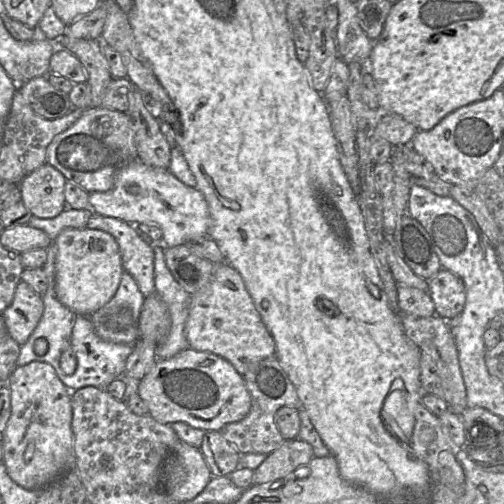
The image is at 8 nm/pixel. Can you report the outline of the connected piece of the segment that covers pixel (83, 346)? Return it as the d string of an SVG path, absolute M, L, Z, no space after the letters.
M83 315L75 317L71 346L77 358L77 368L72 375L60 374L63 378L62 383L70 391L76 391L88 386L107 388L113 380L124 375L127 358L134 347L134 345L112 343L101 339L95 331L91 318Z

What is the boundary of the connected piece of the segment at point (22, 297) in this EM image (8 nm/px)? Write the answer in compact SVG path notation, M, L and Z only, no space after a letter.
M20 281L16 286L11 304L2 317L11 337L24 345L44 313L43 296L36 293L27 283Z

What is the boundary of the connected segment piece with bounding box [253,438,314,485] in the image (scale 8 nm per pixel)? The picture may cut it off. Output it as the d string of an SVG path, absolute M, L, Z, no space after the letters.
M298 438L284 440L281 446L254 470L253 483L260 485L282 479L299 467L307 465L313 458L314 451L309 443Z

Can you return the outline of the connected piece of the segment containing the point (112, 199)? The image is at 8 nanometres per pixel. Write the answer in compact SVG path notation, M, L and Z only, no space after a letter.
M137 159L117 171L110 190L89 193L89 208L94 213L129 224L159 224L163 231L162 243L166 247L186 244L209 234L210 212L204 195L197 188L182 183L169 169L151 167Z

